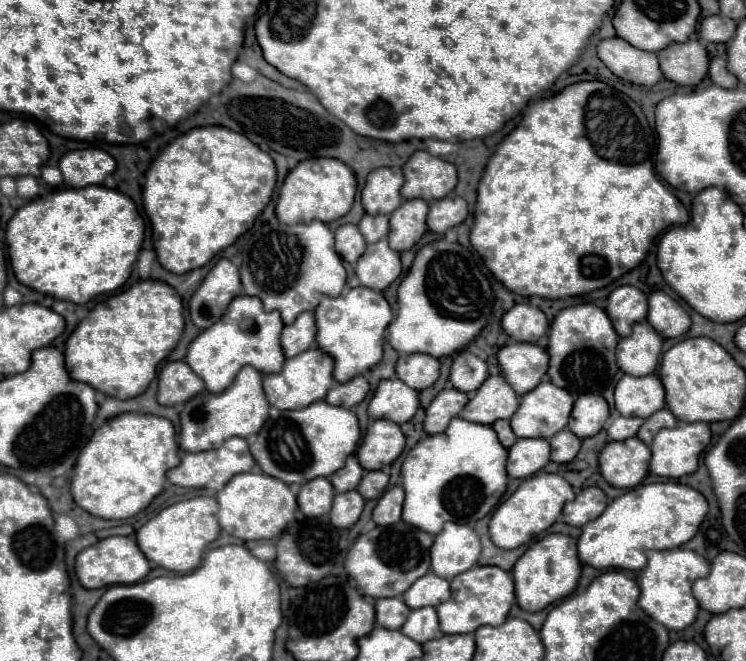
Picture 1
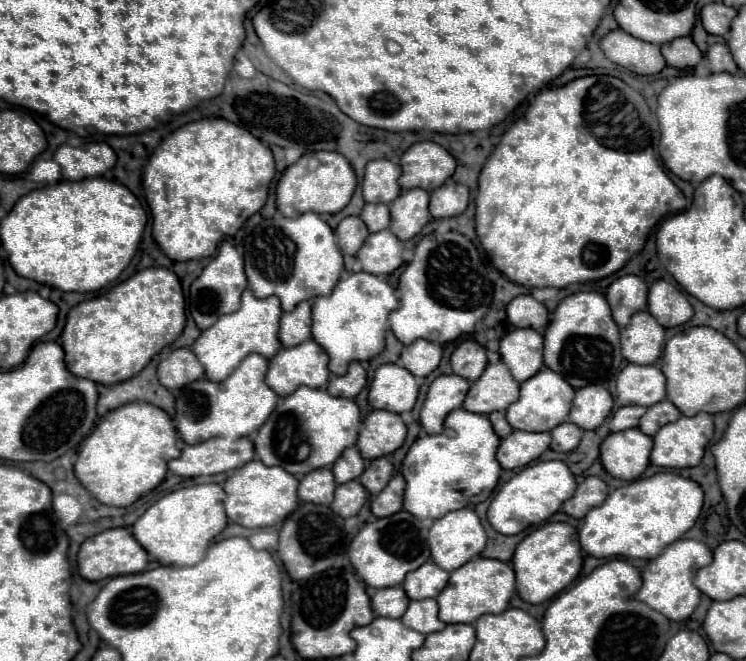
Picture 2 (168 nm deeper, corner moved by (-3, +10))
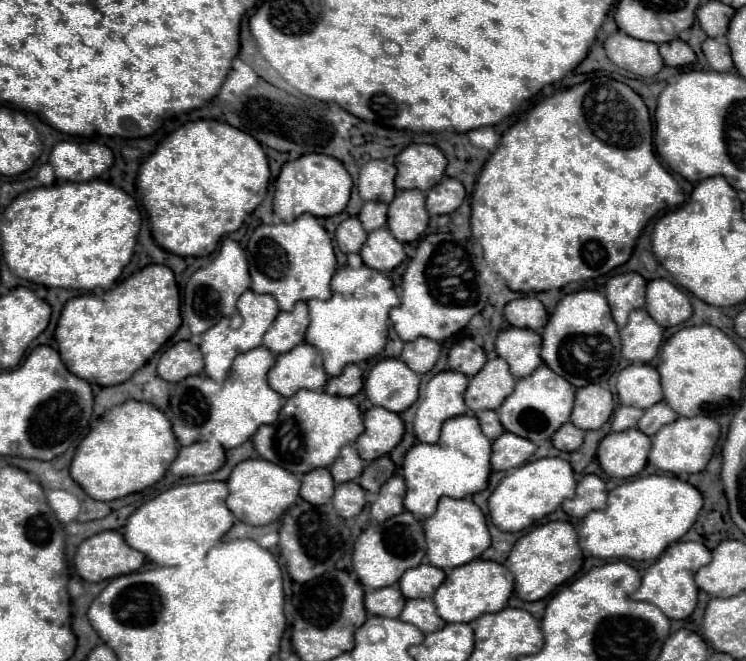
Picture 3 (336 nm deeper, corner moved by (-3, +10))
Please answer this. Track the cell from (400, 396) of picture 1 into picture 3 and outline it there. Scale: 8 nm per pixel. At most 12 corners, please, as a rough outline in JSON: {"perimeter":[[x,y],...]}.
{"perimeter":[[399,358],[379,360],[365,380],[375,406],[403,412],[419,376]]}

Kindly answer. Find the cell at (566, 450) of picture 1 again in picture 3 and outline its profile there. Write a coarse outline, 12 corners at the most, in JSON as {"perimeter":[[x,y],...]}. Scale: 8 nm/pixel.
{"perimeter":[[571,422],[553,434],[551,442],[559,450],[577,450],[585,430]]}

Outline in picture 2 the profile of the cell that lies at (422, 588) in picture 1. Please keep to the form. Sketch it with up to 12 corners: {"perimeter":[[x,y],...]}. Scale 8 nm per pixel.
{"perimeter":[[435,562],[407,574],[403,590],[411,600],[435,598],[449,574]]}

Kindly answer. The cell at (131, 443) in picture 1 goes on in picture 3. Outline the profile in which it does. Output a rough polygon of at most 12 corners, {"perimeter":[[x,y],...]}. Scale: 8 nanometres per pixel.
{"perimeter":[[127,400],[83,438],[71,478],[109,502],[159,482],[179,442]]}

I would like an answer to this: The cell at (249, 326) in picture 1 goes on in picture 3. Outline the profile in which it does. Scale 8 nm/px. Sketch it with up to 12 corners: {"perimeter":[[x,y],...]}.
{"perimeter":[[243,292],[243,324],[223,318],[201,336],[205,374],[223,382],[237,354],[261,346],[279,314],[271,294]]}

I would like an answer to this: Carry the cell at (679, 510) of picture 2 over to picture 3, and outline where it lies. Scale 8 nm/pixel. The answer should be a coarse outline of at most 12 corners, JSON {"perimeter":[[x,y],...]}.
{"perimeter":[[636,476],[579,524],[597,558],[653,561],[697,520],[677,476]]}

